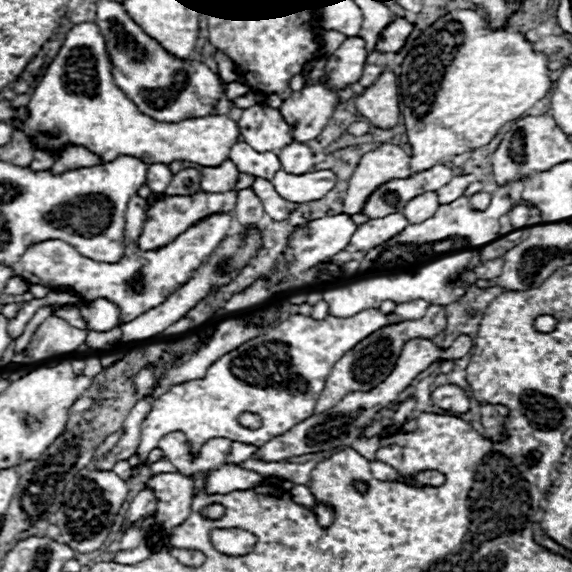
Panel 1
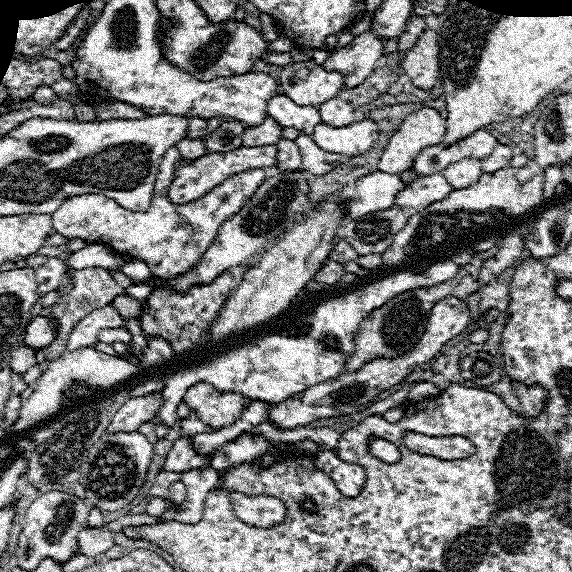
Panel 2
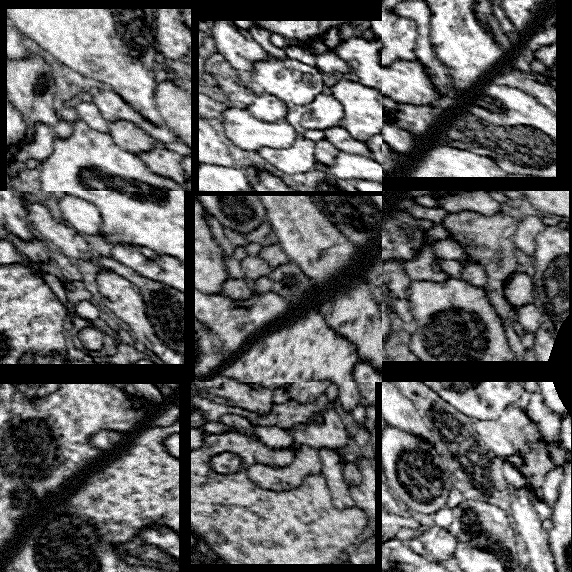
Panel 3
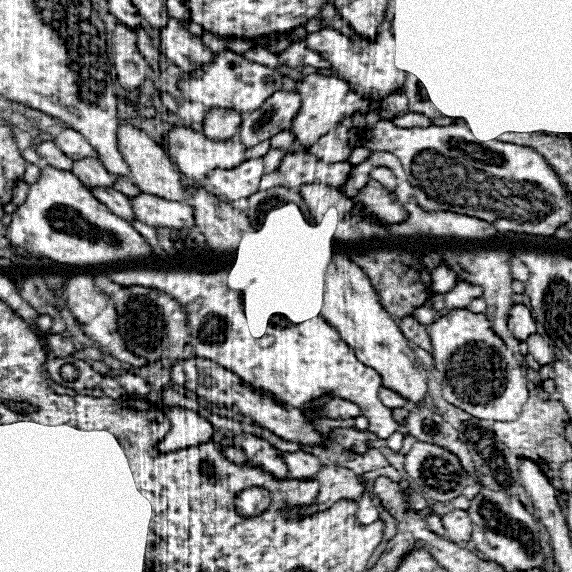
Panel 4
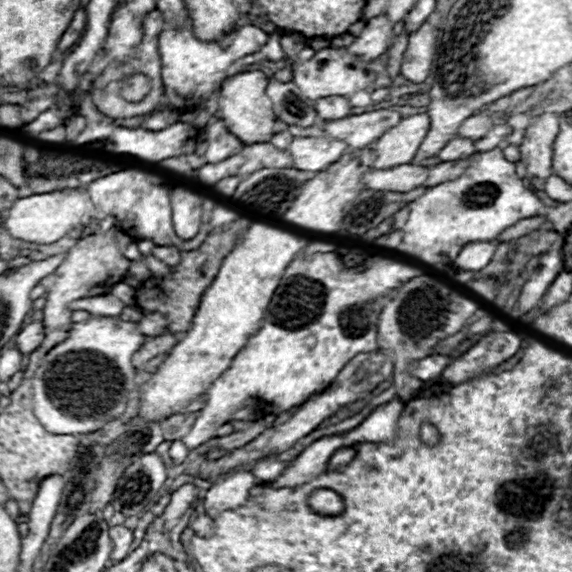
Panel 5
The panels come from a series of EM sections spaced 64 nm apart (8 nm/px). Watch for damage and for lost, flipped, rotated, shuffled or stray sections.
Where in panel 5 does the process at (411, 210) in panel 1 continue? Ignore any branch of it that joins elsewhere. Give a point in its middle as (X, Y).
(459, 149)

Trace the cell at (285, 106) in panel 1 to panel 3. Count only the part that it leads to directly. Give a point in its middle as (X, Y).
(234, 44)

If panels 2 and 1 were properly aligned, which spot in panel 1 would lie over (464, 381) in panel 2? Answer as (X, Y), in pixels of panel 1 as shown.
(436, 413)

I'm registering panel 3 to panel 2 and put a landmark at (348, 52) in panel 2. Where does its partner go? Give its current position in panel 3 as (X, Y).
(257, 48)

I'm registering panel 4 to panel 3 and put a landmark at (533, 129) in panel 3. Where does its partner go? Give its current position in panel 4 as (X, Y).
(537, 182)

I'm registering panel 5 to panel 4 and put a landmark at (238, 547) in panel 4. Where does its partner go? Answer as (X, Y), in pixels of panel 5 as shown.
(342, 547)

